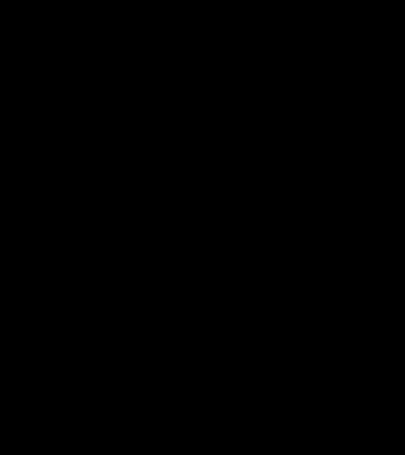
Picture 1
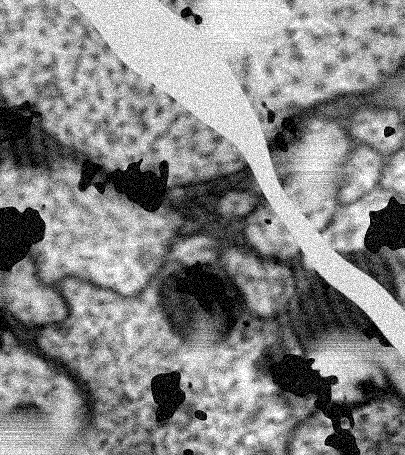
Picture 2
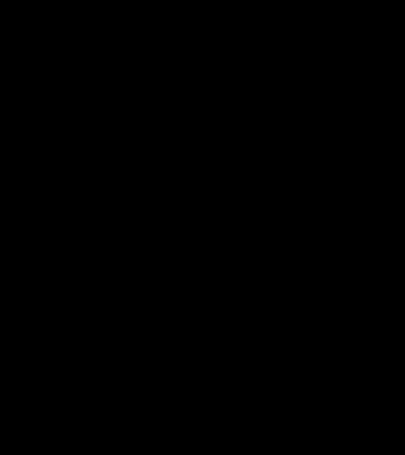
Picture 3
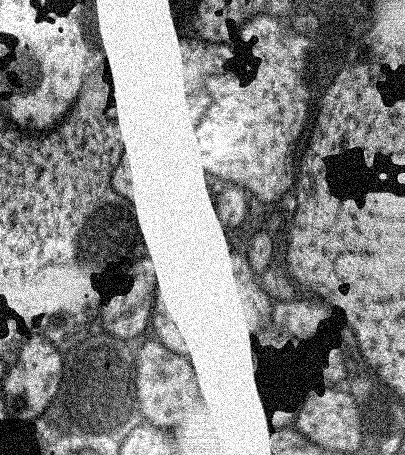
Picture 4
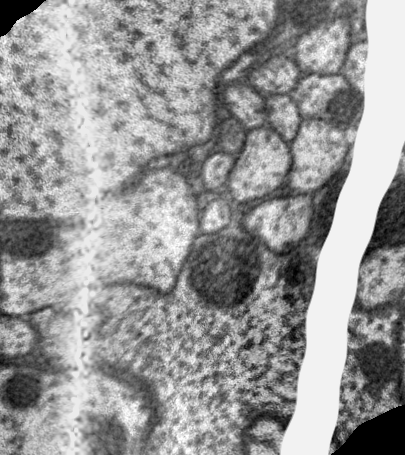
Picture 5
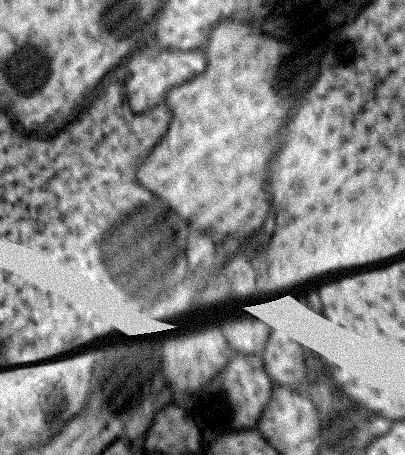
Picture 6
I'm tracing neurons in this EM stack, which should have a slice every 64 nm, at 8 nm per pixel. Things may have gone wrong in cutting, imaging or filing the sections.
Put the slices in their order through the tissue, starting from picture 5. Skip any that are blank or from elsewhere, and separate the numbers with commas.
5, 6, 4, 2

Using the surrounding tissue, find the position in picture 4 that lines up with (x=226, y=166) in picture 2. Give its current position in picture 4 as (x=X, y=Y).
(x=295, y=255)

